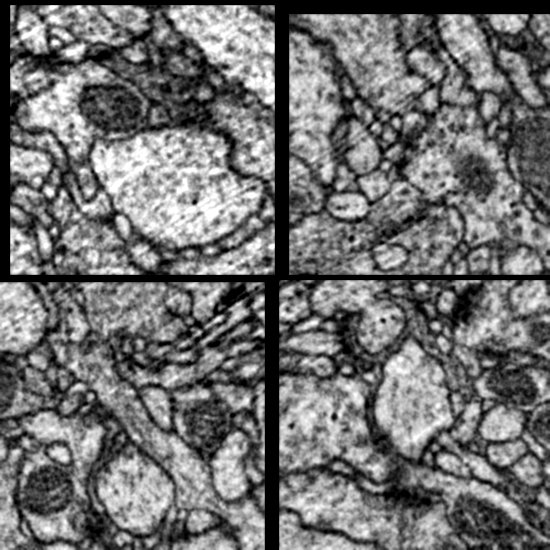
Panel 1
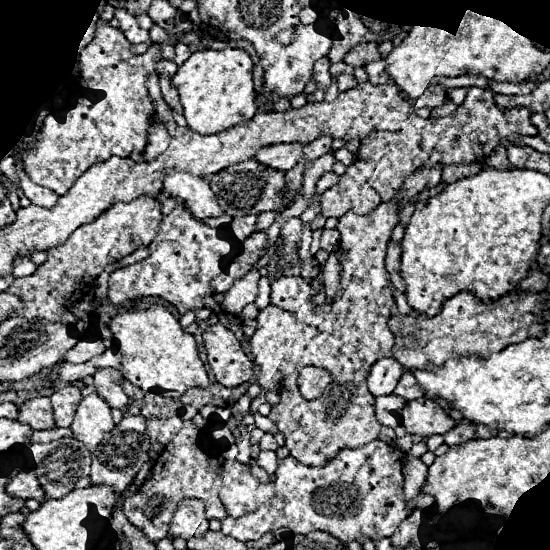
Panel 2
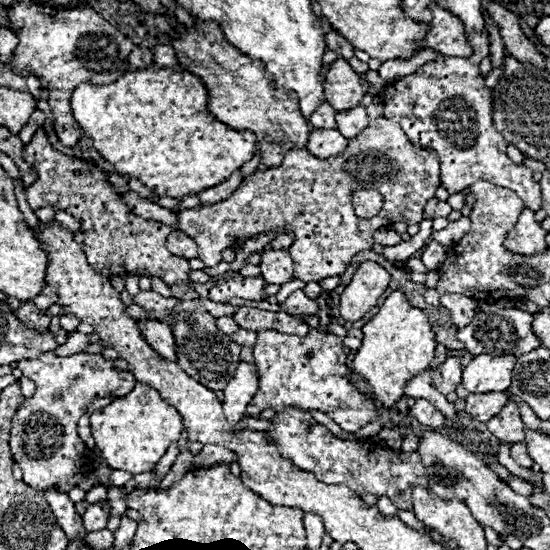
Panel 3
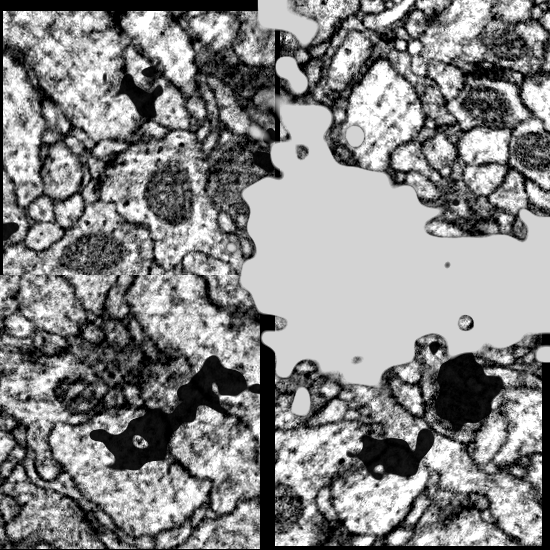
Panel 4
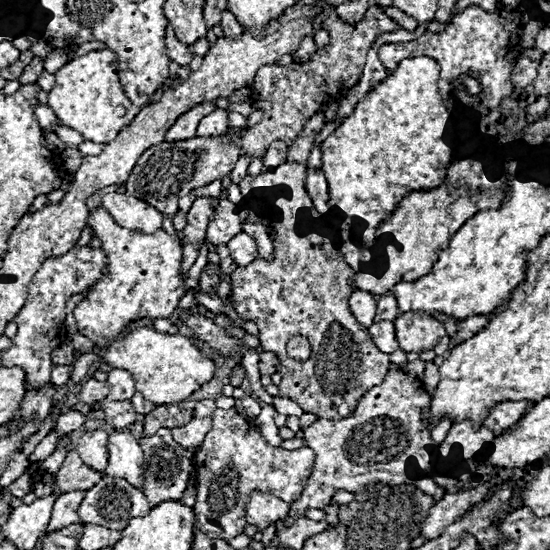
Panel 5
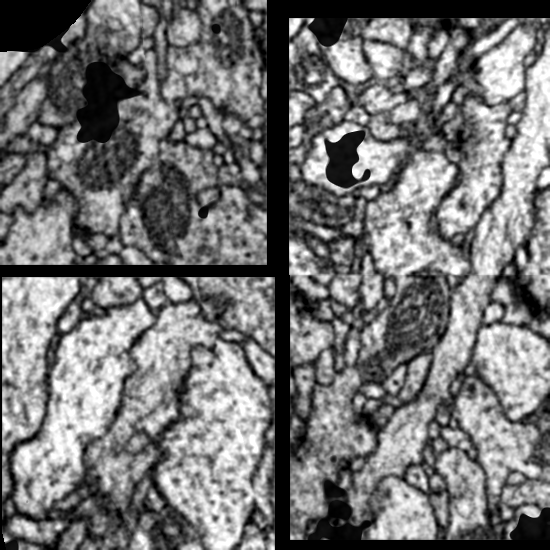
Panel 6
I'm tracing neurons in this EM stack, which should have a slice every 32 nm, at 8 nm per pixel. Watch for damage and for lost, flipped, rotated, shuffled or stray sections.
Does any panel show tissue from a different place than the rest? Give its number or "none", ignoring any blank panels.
none

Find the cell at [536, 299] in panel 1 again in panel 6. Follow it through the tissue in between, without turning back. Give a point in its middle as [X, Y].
[186, 27]

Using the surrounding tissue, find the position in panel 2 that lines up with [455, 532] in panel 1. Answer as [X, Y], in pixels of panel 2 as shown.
[24, 316]

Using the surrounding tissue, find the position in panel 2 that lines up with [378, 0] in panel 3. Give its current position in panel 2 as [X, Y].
[482, 491]

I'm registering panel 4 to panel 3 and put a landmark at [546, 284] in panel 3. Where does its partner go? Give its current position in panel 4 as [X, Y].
[531, 55]

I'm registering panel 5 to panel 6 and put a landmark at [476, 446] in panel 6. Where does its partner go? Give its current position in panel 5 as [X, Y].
[157, 38]

